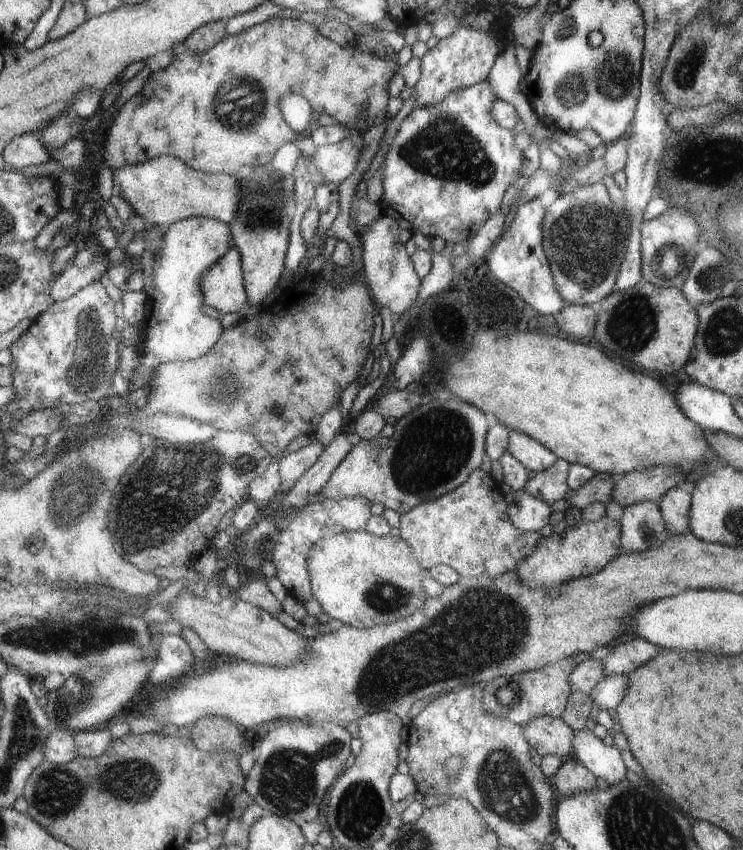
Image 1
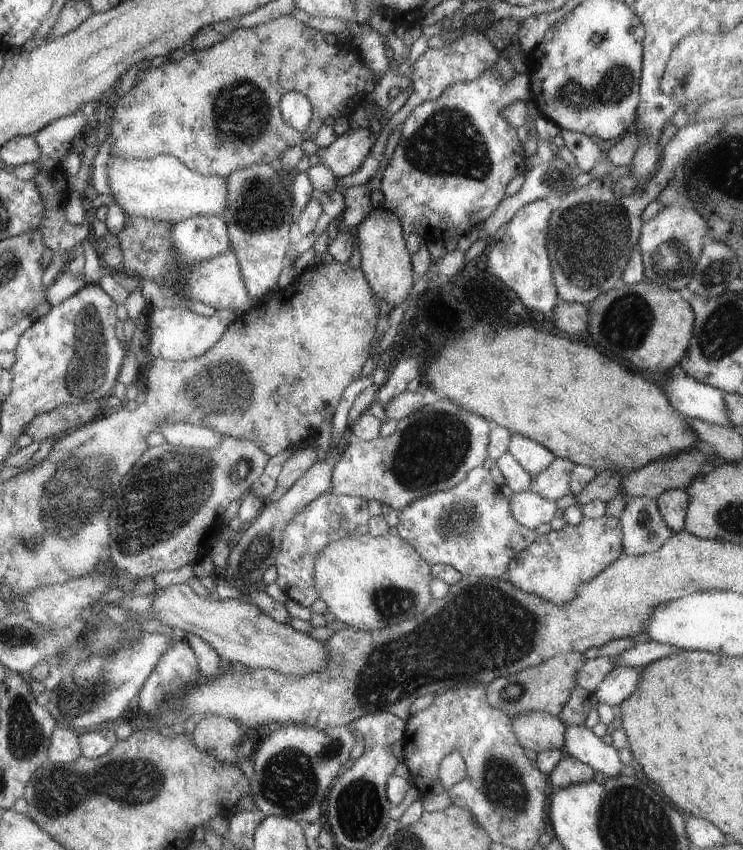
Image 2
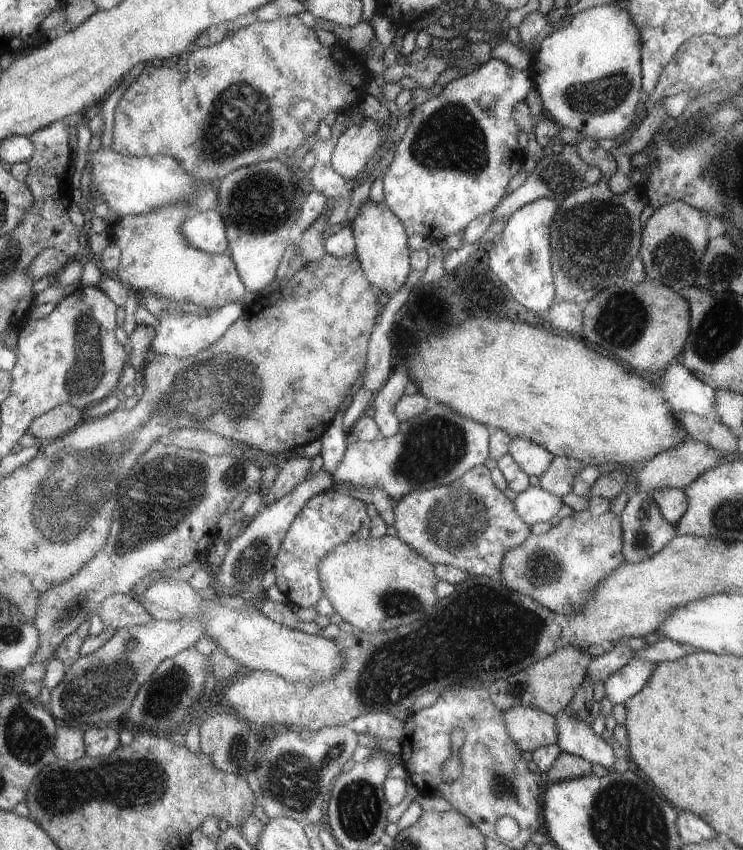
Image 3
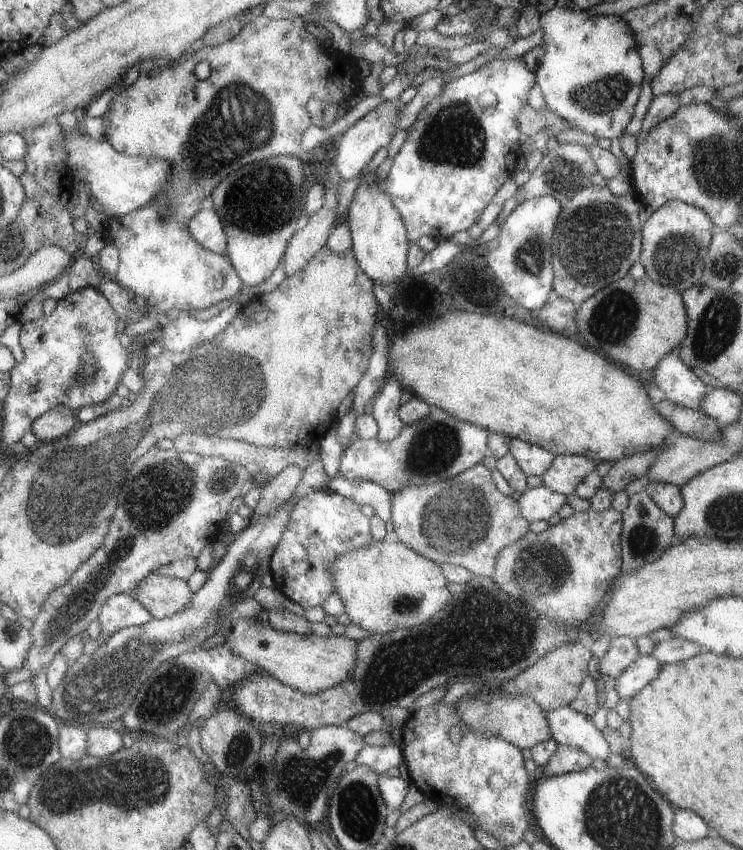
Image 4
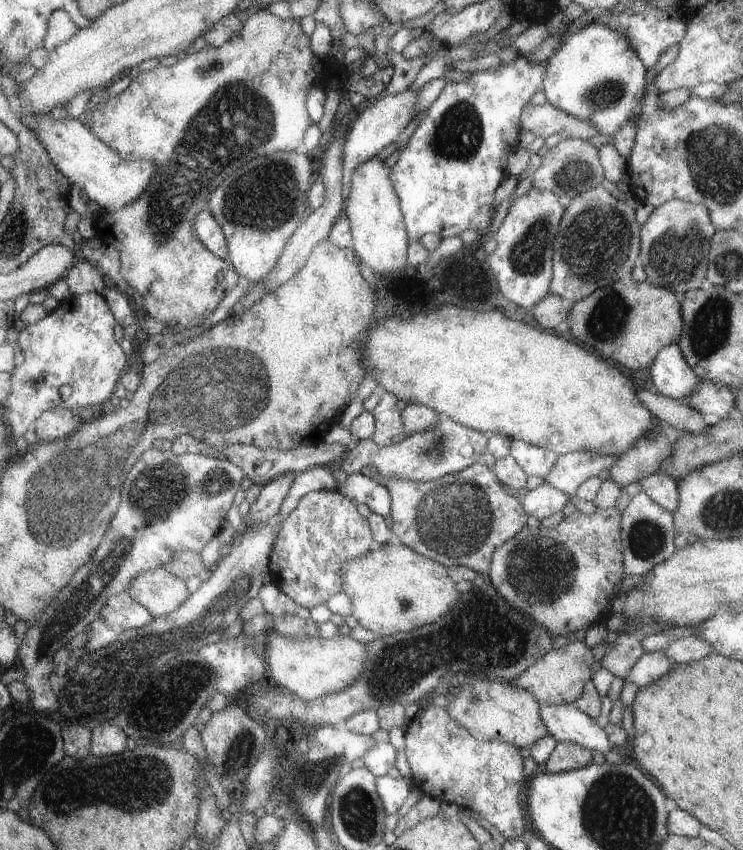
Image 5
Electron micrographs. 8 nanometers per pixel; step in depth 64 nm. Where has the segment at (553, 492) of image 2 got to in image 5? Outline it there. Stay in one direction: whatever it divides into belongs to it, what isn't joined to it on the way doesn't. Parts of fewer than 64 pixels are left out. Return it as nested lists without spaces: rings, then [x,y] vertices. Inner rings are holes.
[[[569,452],[558,458],[543,480],[555,490],[572,496],[587,478],[597,477],[601,470],[609,470],[618,459],[617,455],[587,452]]]

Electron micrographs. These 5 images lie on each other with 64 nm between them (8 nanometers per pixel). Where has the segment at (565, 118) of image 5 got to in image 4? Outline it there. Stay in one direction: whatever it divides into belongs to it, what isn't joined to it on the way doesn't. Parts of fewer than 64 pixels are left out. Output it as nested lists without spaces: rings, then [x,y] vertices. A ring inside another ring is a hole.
[[[527,104],[519,109],[516,116],[518,129],[521,134],[525,134],[531,138],[541,128],[549,130],[554,136],[565,130],[565,128],[573,128],[570,122],[563,120],[563,118],[554,115],[547,107],[533,109]]]

